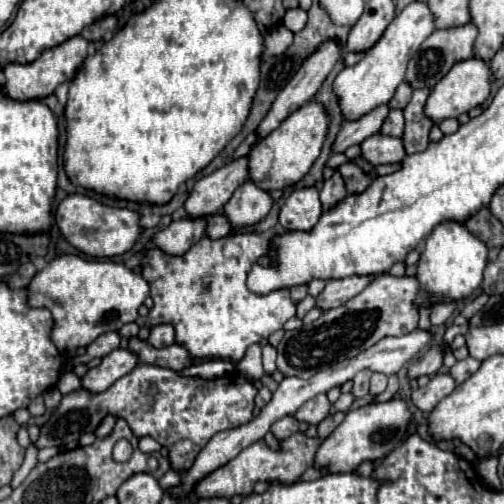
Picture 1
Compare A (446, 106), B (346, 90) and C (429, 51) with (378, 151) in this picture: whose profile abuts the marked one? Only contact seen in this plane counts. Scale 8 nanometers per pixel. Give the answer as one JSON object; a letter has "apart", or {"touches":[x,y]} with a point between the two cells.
{"A":"apart","B":"apart","C":"apart"}

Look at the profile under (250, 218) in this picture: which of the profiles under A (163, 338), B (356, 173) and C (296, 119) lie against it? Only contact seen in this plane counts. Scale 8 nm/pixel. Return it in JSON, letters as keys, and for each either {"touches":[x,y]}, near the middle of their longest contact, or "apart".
{"A":"apart","B":"apart","C":{"touches":[259,185]}}

